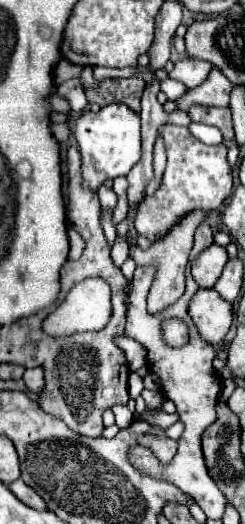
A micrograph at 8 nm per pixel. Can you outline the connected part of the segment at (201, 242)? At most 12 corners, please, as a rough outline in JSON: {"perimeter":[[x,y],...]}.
{"perimeter":[[206,222],[196,230],[192,262],[202,250],[212,244],[212,230]]}

